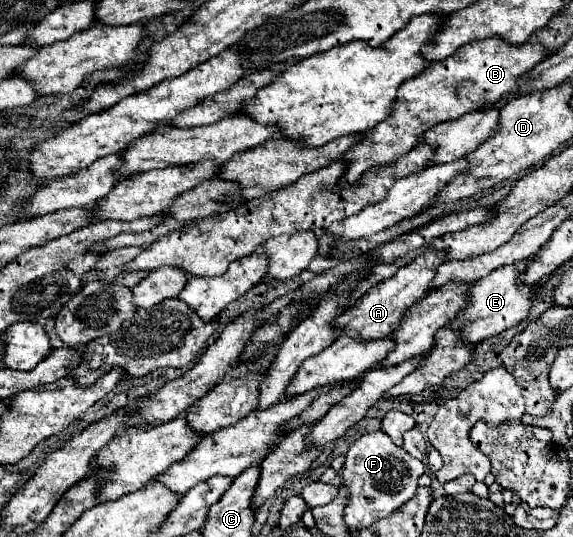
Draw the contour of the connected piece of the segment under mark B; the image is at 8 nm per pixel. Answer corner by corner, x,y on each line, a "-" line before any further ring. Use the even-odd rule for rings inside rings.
483,38
461,46
457,54
441,62
429,64
429,70
401,86
391,116
369,130
363,142
345,152
343,158
349,162
349,166
345,170
343,184
355,184
369,168
383,168
397,162
397,158
413,150
413,146
419,144
421,136
439,122
459,118
467,112
481,110
485,104
495,104
507,98
509,94
513,94
513,90
517,90
517,86
521,86
525,74
531,72
533,66
537,66
541,60
545,60
545,56
549,56
549,50
543,44
525,42
513,46
509,42
503,42
503,38

